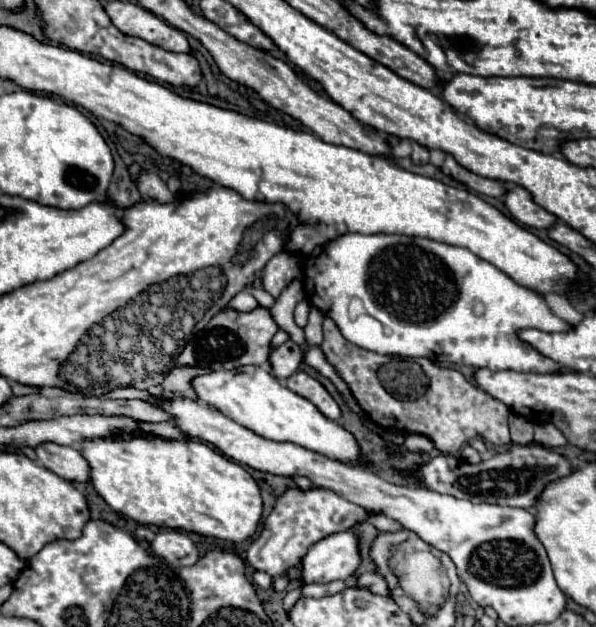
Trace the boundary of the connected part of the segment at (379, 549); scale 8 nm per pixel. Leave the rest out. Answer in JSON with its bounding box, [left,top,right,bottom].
[370,530,406,584]

